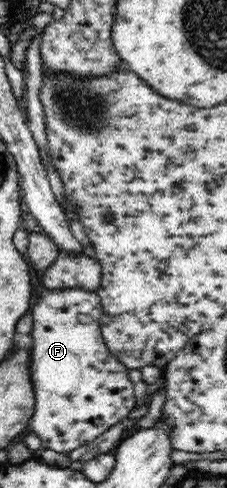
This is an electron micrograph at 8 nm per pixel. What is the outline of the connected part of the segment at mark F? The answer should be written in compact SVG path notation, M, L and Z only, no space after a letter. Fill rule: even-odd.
M72 288L64 291L51 292L50 290L45 289L41 292L40 300L36 300L36 304L32 306L32 309L29 312L34 319L33 328L30 332L33 338L33 346L30 350L31 357L29 358L29 365L35 394L34 414L29 420L29 423L30 428L33 430L32 432L35 432L40 437L41 446L50 448L50 450L54 450L54 452L66 452L66 454L68 454L75 448L78 448L87 442L92 442L95 438L104 434L108 428L112 428L114 424L118 424L118 422L122 422L122 420L128 418L128 414L130 414L132 410L135 410L134 406L136 406L136 399L134 399L134 384L129 378L129 368L126 368L126 366L124 366L124 364L110 352L101 333L100 318L103 316L101 307L100 297L96 291L90 292L89 290Z

